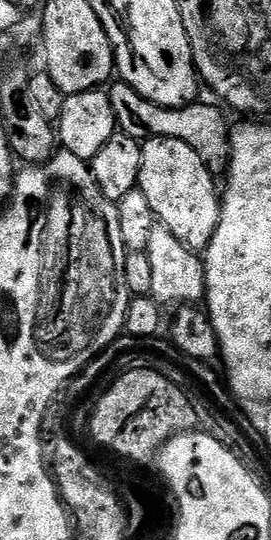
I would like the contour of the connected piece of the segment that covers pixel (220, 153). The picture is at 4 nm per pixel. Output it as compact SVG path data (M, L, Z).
M121 80L115 81L109 87L108 96L112 100L113 114L117 116L121 133L139 140L147 138L184 140L184 144L188 144L206 162L210 173L216 178L226 172L230 158L230 124L227 124L217 105L214 107L210 104L200 104L201 102L193 102L183 107L156 105Z

